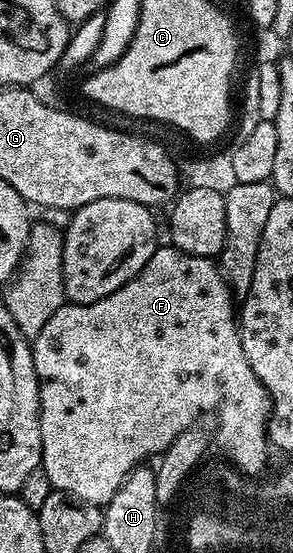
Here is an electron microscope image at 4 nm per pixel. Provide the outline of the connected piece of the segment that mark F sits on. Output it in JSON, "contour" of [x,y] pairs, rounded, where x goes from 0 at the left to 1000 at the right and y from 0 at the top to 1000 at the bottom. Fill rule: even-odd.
{"contour":[[[590,441],[543,443],[526,461],[491,477],[491,485],[437,514],[396,521],[369,535],[328,542],[314,550],[215,550],[201,561],[137,593],[137,600],[109,613],[116,635],[116,664],[130,682],[130,714],[143,732],[143,841],[140,850],[164,861],[174,881],[212,886],[225,893],[259,897],[317,915],[358,917],[365,908],[396,897],[396,890],[423,875],[444,855],[488,841],[498,828],[549,825],[642,772],[679,761],[686,749],[744,747],[744,778],[737,770],[737,807],[771,807],[799,828],[812,828],[843,854],[881,850],[894,843],[894,788],[915,779],[928,729],[908,711],[901,694],[860,673],[826,627],[826,600],[805,580],[805,553],[792,544],[792,526],[771,515],[754,486],[720,468],[631,459]]]}

